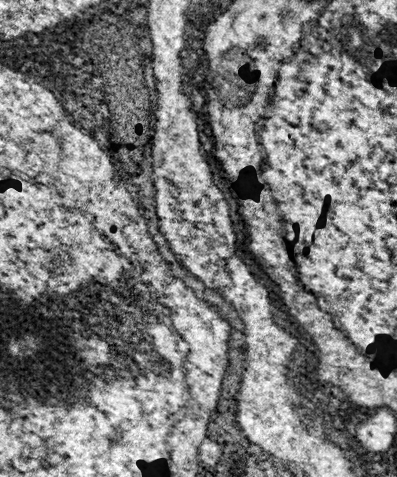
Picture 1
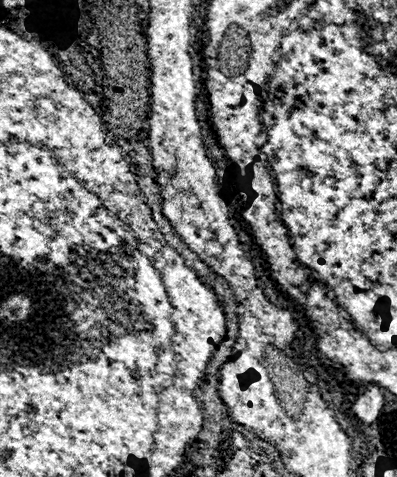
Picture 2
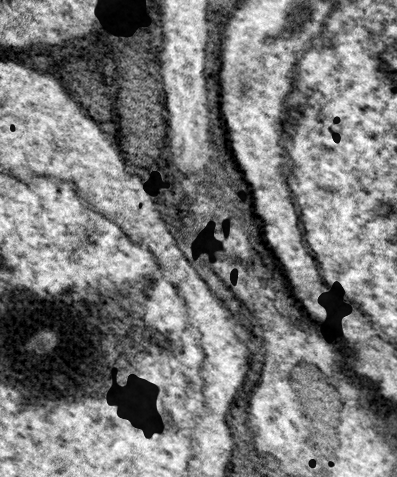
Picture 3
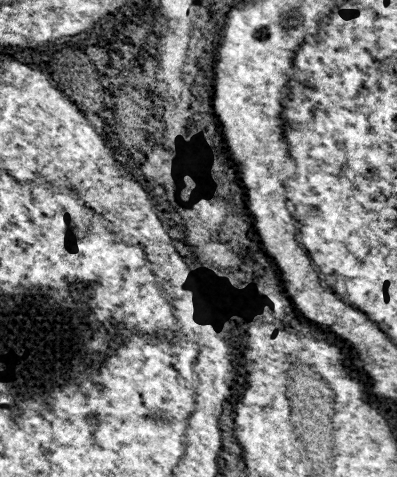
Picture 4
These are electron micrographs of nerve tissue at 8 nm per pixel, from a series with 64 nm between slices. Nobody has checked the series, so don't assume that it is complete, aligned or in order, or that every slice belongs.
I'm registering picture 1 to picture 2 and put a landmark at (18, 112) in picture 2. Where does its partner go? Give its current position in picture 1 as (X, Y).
(20, 151)

